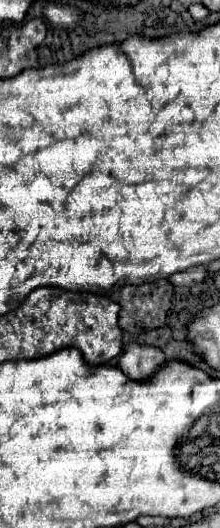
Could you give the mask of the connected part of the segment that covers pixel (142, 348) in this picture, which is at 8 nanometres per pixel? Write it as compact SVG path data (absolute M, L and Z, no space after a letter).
M137 341L127 343L119 357L119 369L131 379L145 379L155 373L159 365L165 363L165 355L155 345L141 345Z

